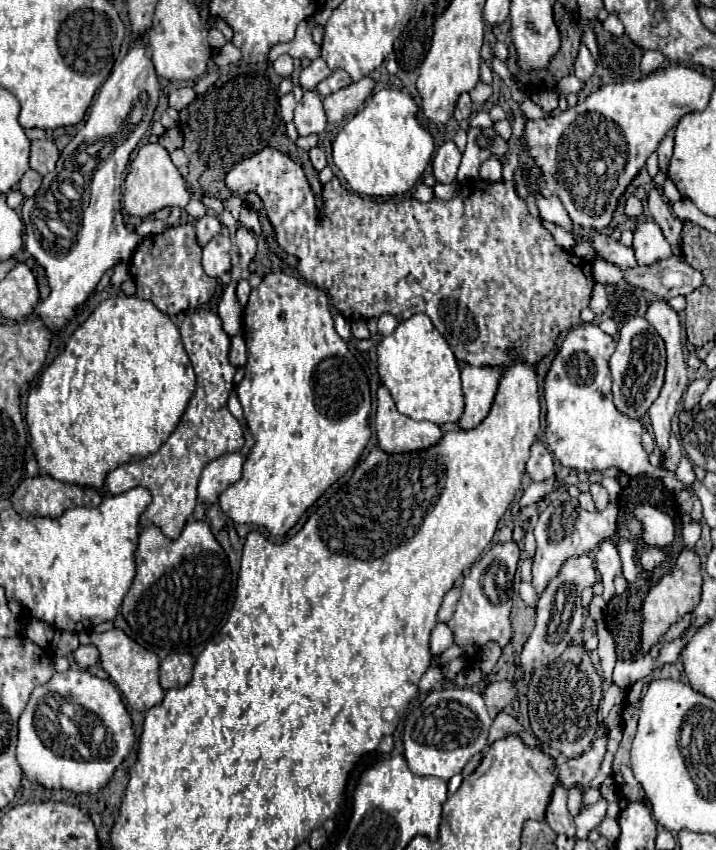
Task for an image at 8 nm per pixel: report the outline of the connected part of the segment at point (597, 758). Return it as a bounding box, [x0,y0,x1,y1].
[558,736,606,792]

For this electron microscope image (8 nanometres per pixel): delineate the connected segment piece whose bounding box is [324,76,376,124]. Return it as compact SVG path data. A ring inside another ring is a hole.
M364 76L358 82L352 82L348 88L342 88L340 92L334 92L324 98L324 110L328 116L328 122L342 122L344 118L356 114L360 106L366 102L366 96L372 94L376 82L370 76Z

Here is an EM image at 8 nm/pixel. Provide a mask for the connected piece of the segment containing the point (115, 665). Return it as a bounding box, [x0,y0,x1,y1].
[80,628,164,712]

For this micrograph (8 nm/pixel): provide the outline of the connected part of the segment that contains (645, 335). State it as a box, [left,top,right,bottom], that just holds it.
[610,316,666,418]

